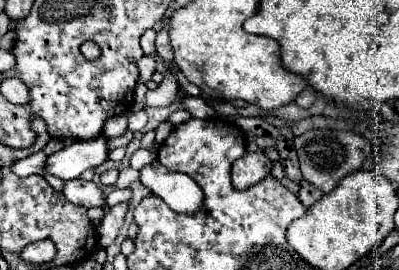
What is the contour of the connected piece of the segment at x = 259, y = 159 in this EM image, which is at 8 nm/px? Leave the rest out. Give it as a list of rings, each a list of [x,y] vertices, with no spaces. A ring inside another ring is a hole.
[[[249,152],[233,164],[233,186],[245,190],[271,174],[271,160],[263,152]]]

